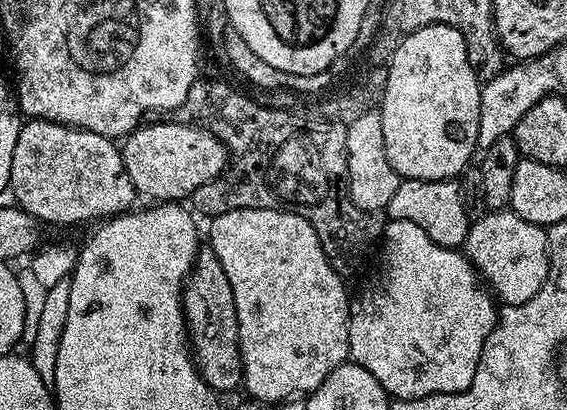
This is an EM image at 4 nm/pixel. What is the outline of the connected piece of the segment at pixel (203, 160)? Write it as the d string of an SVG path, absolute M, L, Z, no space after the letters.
M154 122L151 126L139 125L137 130L125 135L121 143L124 168L132 180L135 195L158 204L174 204L197 195L202 186L217 183L228 169L226 145L201 126L185 122Z

